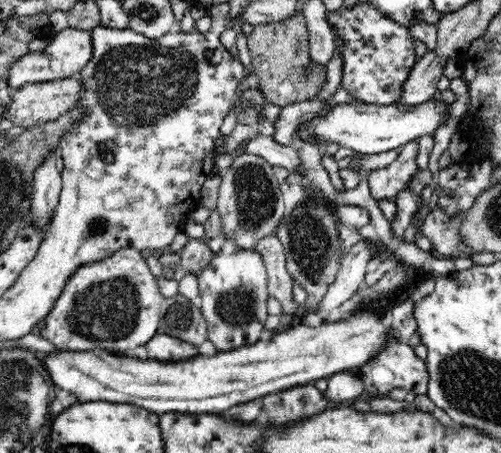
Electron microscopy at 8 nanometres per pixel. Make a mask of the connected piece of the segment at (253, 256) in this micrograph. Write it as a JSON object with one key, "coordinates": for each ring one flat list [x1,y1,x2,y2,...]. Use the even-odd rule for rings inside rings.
{"coordinates":[[255,249,215,253,206,269,196,277,202,297,201,313,207,322,207,337,217,351,240,350,266,337,264,326,269,316,267,301,270,297,268,276,261,255]]}

